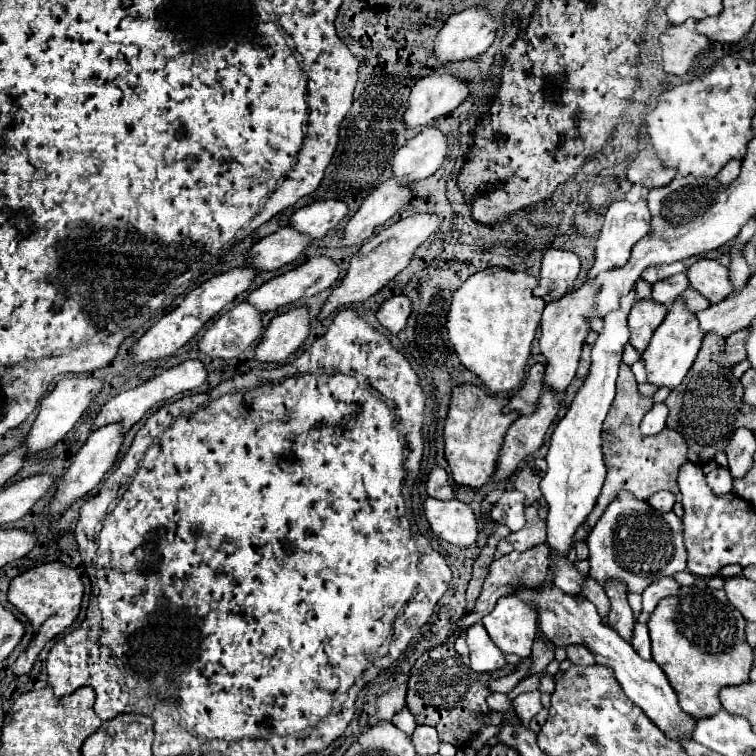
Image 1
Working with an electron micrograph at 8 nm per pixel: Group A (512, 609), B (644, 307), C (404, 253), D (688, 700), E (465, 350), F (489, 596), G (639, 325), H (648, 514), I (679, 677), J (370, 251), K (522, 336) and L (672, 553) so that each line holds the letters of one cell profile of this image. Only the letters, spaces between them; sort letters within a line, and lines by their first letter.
A
B G
C J
D I
E K
F
H L

